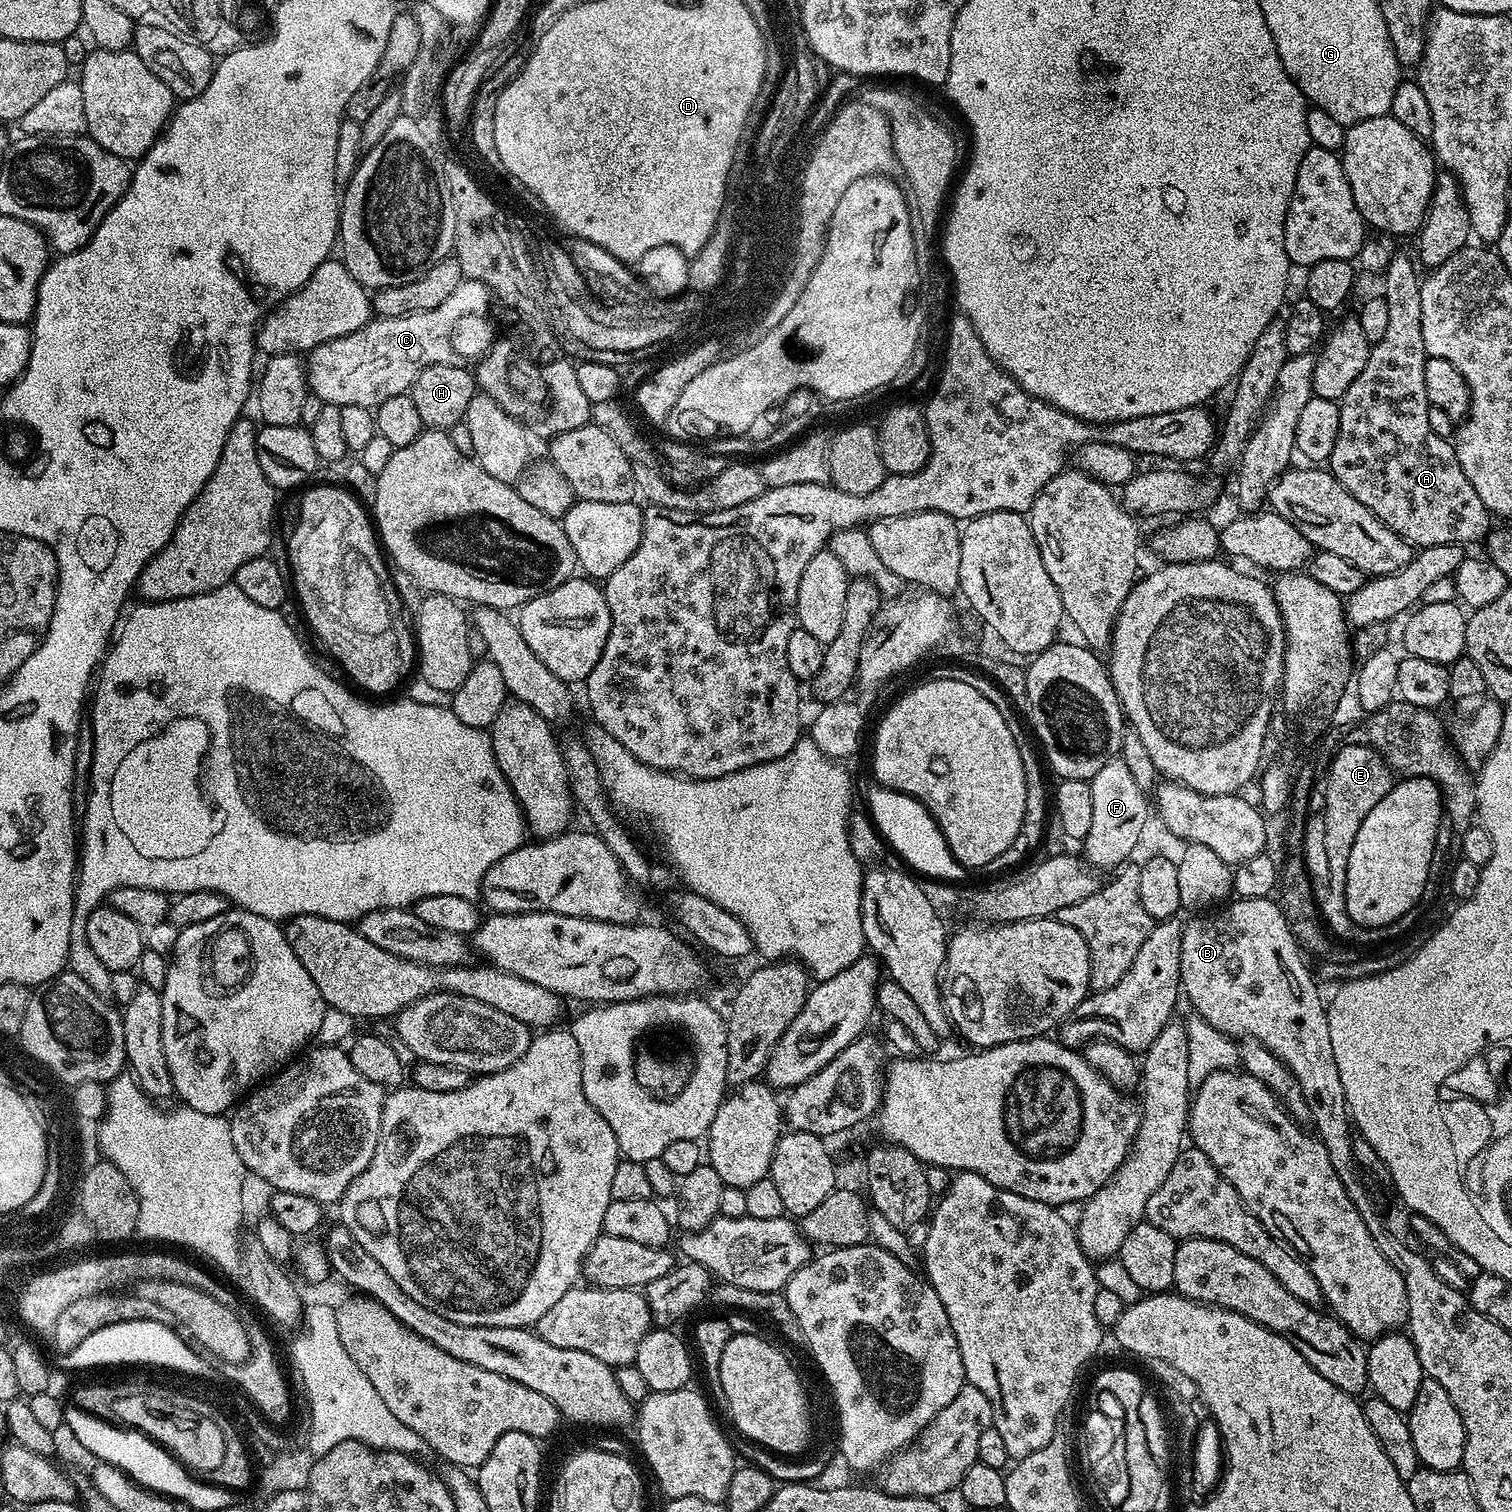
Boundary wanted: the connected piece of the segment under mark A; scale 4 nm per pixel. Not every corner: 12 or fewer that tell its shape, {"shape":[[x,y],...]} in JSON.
{"shape":[[1422,276],[1338,402],[1335,480],[1420,548],[1494,520],[1430,426]]}

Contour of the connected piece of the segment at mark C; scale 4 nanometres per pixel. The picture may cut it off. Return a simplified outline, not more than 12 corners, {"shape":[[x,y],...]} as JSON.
{"shape":[[465,278],[422,314],[381,316],[307,353],[311,395],[376,409],[426,366],[497,339]]}

